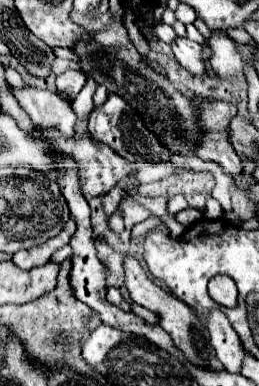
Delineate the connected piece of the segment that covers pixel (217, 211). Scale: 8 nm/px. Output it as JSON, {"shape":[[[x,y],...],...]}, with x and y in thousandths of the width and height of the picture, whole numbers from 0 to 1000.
{"shape":[[[807,508],[799,513],[795,531],[792,531],[788,565],[857,567],[861,557],[865,557],[865,547],[853,531],[846,528],[846,523],[819,508]]]}

